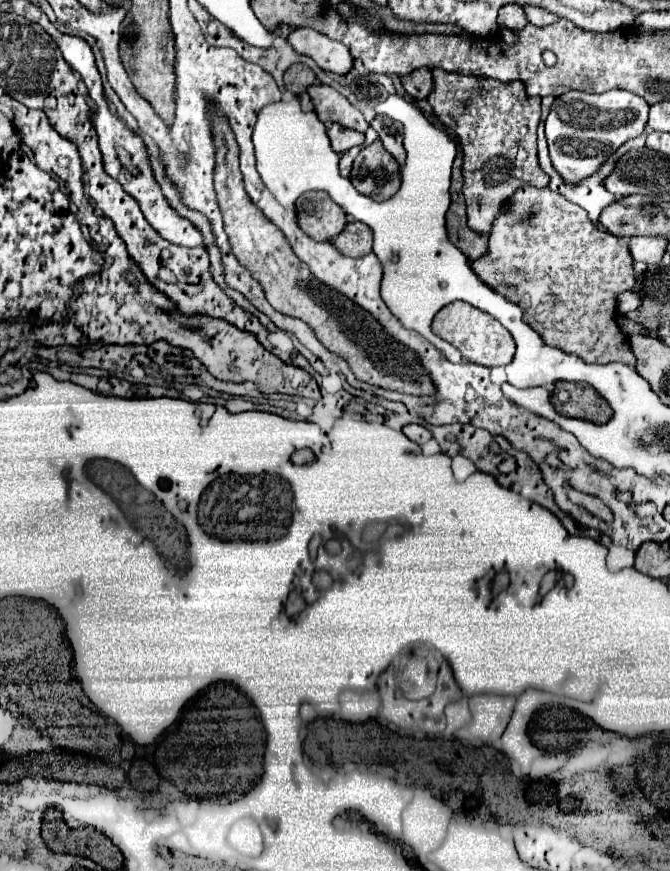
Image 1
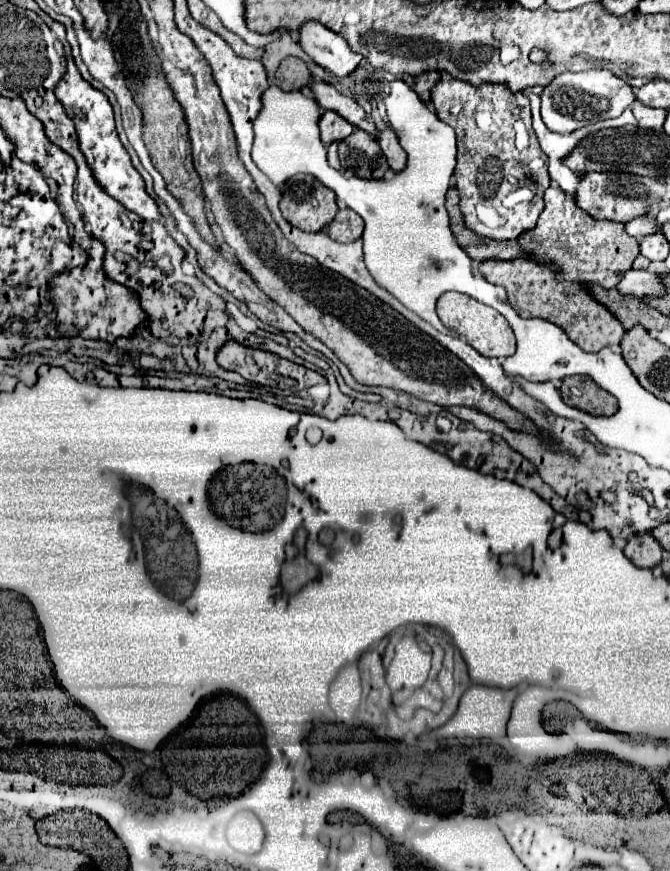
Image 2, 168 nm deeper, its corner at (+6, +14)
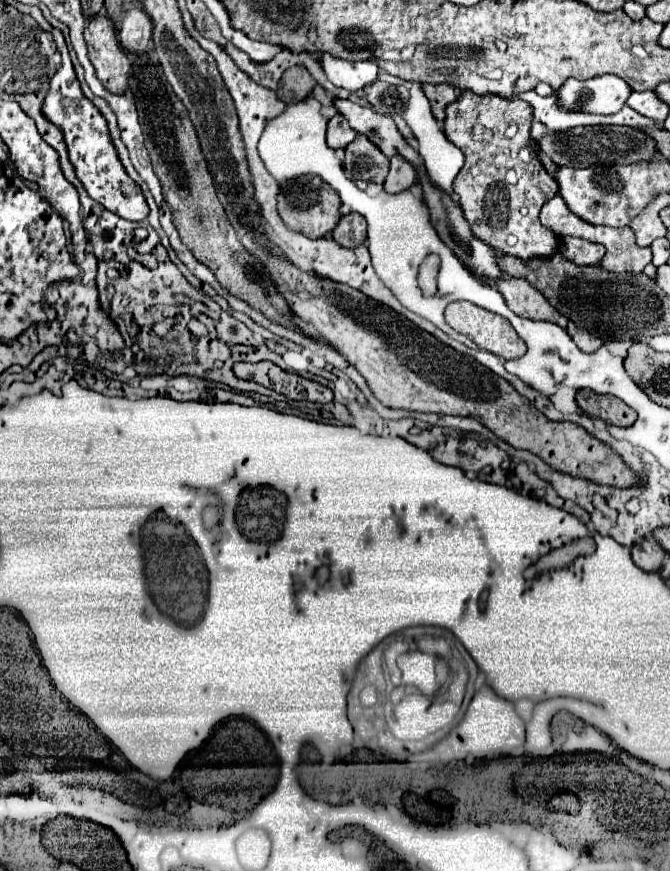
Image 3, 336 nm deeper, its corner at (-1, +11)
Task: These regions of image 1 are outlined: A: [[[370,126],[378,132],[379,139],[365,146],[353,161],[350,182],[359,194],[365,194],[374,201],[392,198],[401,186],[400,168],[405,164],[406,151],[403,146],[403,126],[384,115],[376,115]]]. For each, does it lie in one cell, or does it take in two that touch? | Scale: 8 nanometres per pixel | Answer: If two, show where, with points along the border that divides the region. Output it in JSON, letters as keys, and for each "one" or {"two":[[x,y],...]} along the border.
{"A":{"two":[[380,139],[383,147],[400,167]]}}

